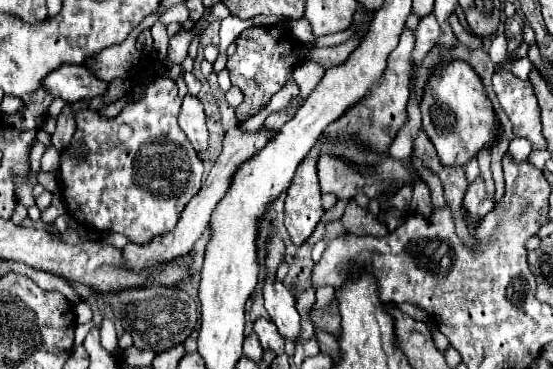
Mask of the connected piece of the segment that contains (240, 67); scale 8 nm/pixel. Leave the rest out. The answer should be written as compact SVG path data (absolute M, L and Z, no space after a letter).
M265 25L265 27L245 29L235 43L237 43L237 49L227 61L227 71L231 77L231 85L239 87L243 93L243 103L235 109L237 121L243 123L245 119L265 109L271 97L285 87L285 83L293 75L293 69L299 67L299 63L303 61L303 45L285 25Z

